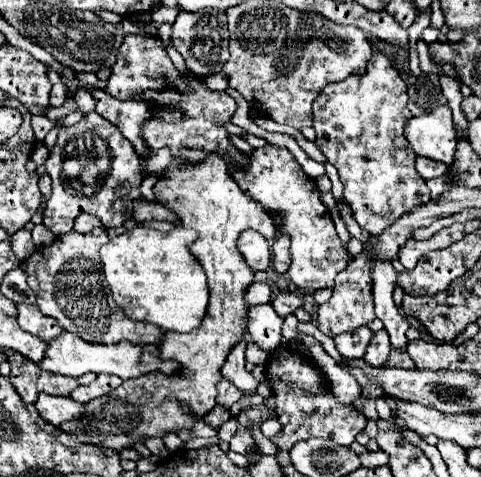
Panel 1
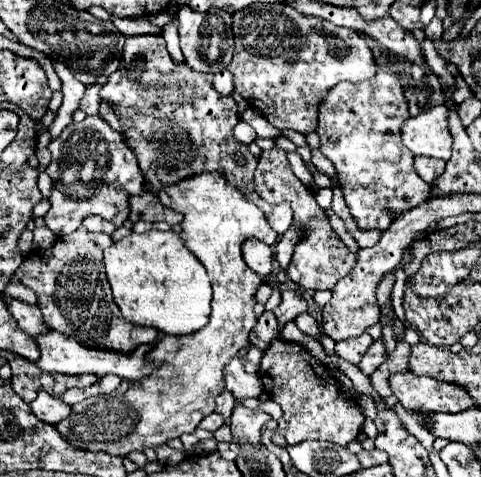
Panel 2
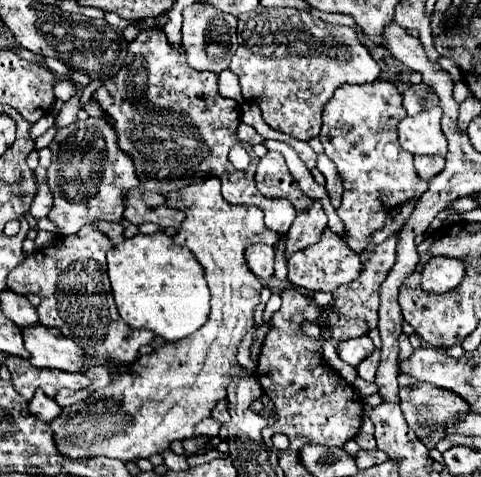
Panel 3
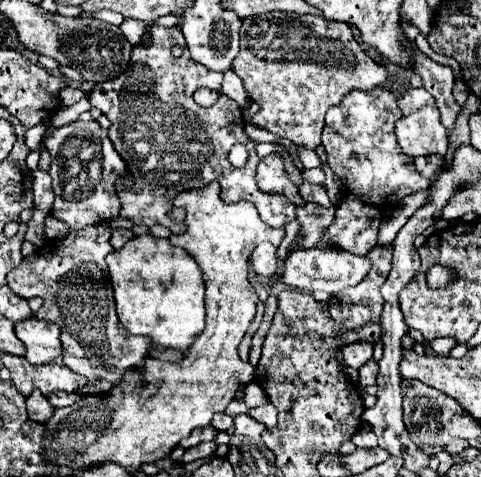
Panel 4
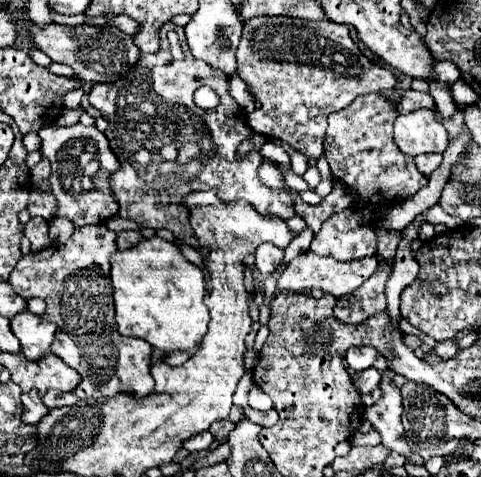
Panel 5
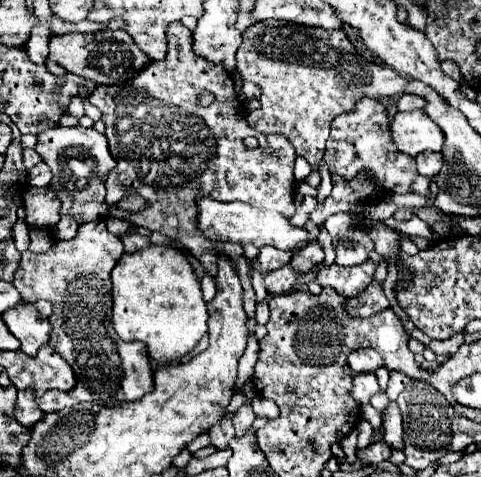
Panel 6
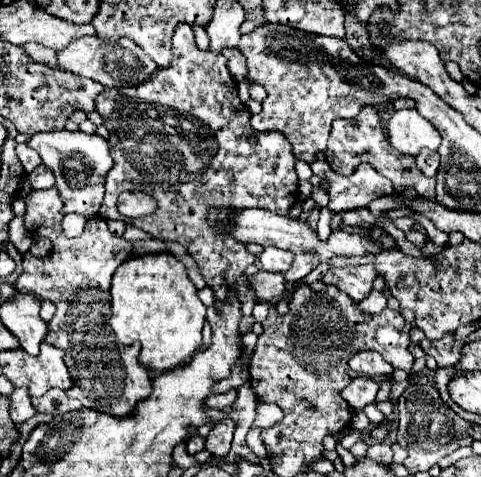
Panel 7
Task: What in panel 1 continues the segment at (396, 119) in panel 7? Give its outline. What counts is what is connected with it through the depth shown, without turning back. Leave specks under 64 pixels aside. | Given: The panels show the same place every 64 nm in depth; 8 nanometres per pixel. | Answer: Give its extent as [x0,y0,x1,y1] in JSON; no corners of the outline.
[404,106,458,166]

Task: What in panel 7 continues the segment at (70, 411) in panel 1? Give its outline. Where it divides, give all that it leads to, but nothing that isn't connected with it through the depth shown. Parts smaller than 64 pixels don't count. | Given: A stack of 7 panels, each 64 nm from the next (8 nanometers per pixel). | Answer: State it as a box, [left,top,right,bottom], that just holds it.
[10,388,36,424]

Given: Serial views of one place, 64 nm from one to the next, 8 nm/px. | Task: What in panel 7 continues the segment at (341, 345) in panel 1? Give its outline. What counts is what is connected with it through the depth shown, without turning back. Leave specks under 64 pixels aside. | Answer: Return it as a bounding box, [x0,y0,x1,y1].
[350,350,394,378]

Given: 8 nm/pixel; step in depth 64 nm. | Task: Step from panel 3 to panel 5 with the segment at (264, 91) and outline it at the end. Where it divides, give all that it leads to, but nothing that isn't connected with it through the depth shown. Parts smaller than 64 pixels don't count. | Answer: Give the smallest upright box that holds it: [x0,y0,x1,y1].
[236,16,398,160]

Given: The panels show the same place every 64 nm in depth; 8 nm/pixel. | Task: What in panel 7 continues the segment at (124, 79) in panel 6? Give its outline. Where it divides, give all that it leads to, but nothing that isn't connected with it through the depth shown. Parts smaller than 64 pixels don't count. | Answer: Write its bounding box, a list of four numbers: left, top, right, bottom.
[58,36,160,88]

